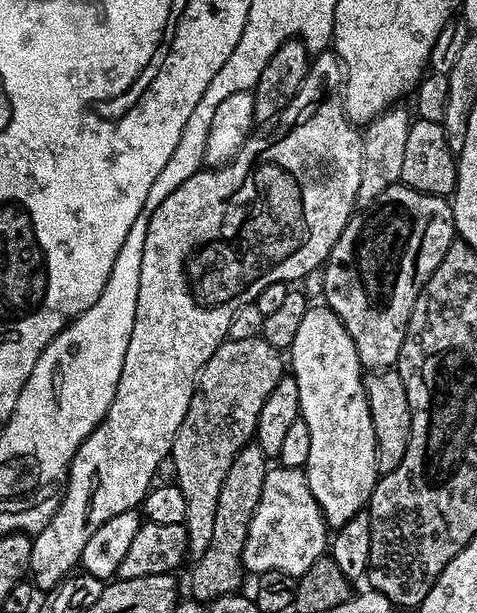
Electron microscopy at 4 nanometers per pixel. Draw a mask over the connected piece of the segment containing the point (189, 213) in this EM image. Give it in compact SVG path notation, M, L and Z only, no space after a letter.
M335 50L319 52L309 62L308 72L296 96L290 101L290 105L286 105L286 109L280 111L271 124L273 127L269 135L259 135L259 133L249 135L232 162L225 163L223 167L196 171L194 177L190 177L190 181L182 181L182 185L178 185L178 189L174 189L174 193L170 193L170 197L166 197L166 201L162 201L162 205L158 205L158 209L152 211L150 221L146 225L146 246L142 249L142 273L138 277L138 305L134 313L134 329L130 333L130 345L126 345L126 361L122 365L122 377L118 377L116 396L104 420L93 429L90 437L86 437L86 441L82 441L82 445L74 453L72 463L68 467L68 481L64 485L54 517L50 517L48 524L41 531L35 532L32 539L28 570L30 579L33 579L31 582L41 592L51 591L80 567L82 549L86 549L86 541L90 541L90 537L94 537L95 531L100 526L106 525L110 517L137 510L143 504L144 496L148 494L156 479L158 463L172 454L172 442L182 425L182 417L186 417L186 409L190 405L192 395L196 392L196 380L200 377L200 370L204 368L206 361L210 361L210 357L220 348L221 343L228 338L230 321L234 321L234 313L238 313L242 305L255 303L258 293L262 293L266 285L275 283L292 285L295 284L295 279L310 274L315 267L317 270L332 252L332 246L338 241L342 229L346 229L348 220L357 210L356 198L358 180L362 178L364 136L358 130L357 124L344 114L344 101L338 90L341 83L342 64Z

